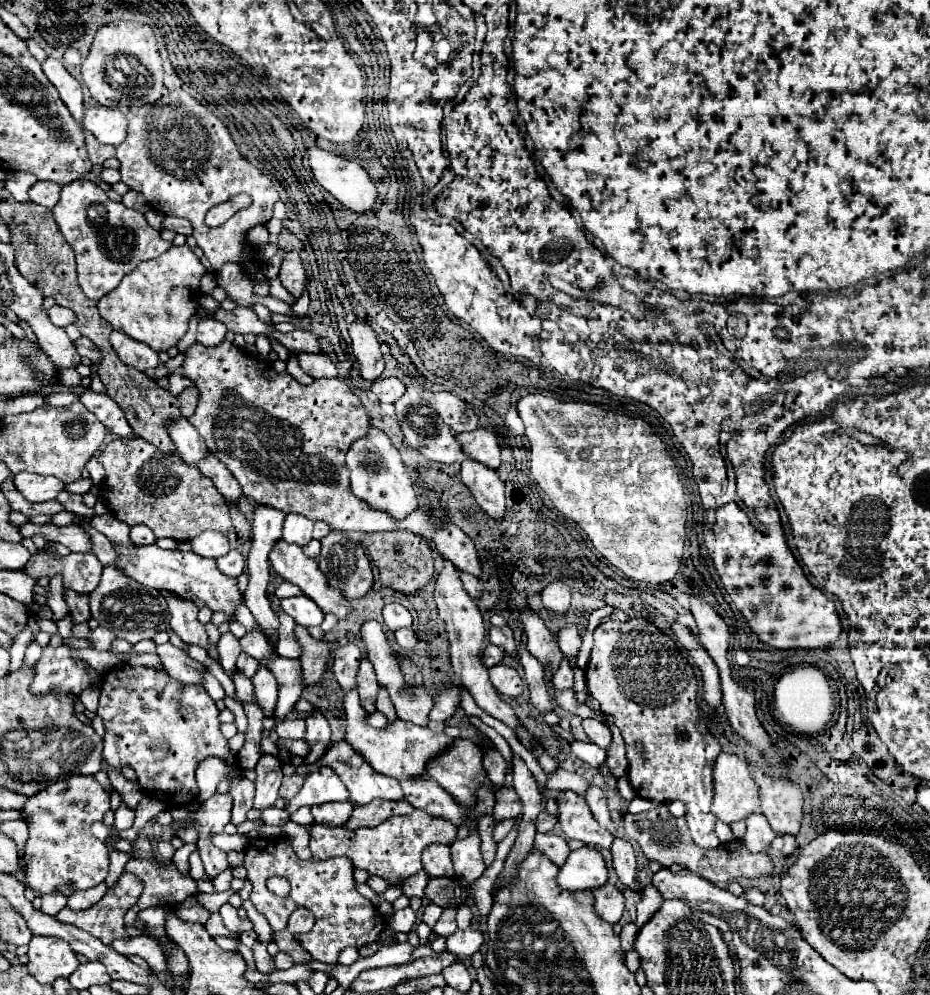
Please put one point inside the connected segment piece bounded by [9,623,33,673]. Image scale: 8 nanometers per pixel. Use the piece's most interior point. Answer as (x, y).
(23, 639)

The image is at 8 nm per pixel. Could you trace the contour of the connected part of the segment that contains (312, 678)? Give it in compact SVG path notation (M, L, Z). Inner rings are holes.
M296 625L296 635L298 635L298 641L300 641L302 649L304 649L304 653L300 657L304 679L306 679L306 685L312 685L318 679L322 679L322 675L326 671L326 663L328 663L332 643L312 639L308 635L308 631L304 627L300 627L300 625Z

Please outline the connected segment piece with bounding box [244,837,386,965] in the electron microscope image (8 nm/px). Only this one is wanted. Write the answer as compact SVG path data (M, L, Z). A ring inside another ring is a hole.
M286 837L278 839L252 839L248 847L244 849L244 867L248 871L248 879L252 881L252 903L258 913L262 913L270 927L274 931L286 929L288 917L292 915L294 909L306 907L312 911L316 917L314 927L308 933L296 933L296 941L312 955L312 959L334 965L338 959L338 953L344 947L362 947L372 941L378 941L380 933L386 929L384 925L384 915L356 891L356 881L354 881L354 865L348 861L348 857L334 857L328 861L316 861L316 859L300 859L292 843ZM268 875L282 875L290 881L292 891L290 897L280 899L272 895L266 889L266 879Z

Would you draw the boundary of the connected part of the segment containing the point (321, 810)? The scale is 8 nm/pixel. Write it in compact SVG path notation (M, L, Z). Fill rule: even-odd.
M350 801L342 803L324 803L312 807L314 821L320 825L332 825L332 827L342 827L348 821L348 815L352 815L354 805Z

